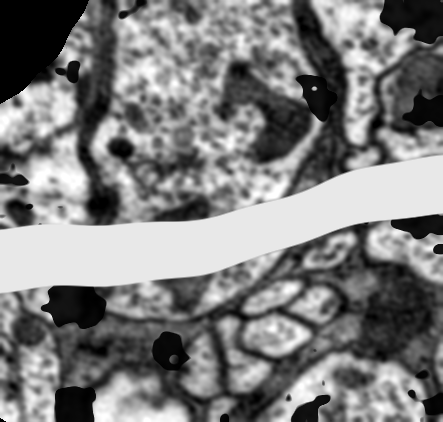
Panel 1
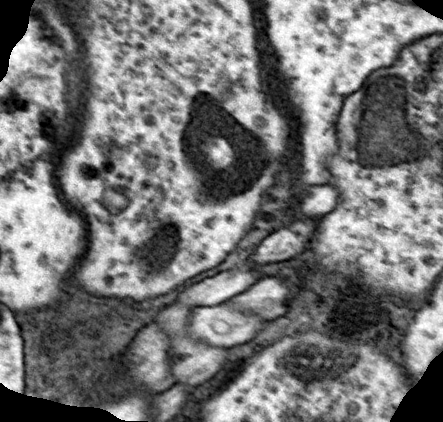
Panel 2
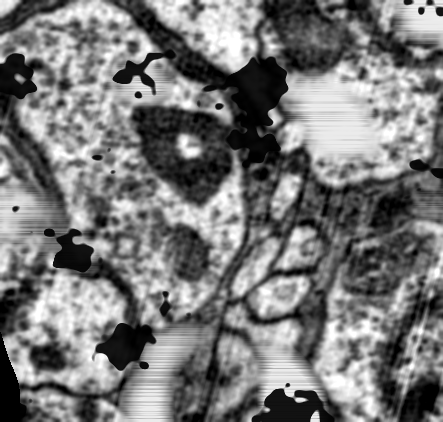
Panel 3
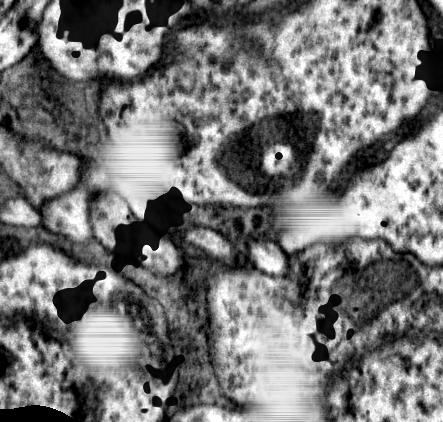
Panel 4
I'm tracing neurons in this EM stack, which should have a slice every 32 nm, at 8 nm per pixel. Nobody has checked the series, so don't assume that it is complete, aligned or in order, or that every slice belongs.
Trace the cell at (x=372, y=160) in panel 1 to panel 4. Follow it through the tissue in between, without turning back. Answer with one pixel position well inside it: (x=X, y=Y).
(x=265, y=254)

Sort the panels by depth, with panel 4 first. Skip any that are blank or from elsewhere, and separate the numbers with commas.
4, 3, 2, 1

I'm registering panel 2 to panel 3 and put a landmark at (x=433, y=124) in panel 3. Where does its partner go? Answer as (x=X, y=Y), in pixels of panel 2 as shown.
(x=438, y=272)

